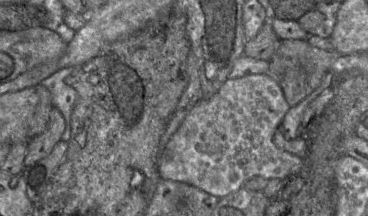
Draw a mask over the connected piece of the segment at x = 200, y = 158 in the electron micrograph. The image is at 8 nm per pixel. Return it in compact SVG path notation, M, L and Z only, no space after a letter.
M268 74L247 75L240 78L228 79L216 94L210 98L201 99L186 115L183 122L177 131L171 136L166 146L161 150L158 158L158 174L160 179L167 181L183 182L210 193L218 198L226 197L227 195L239 190L244 183L253 177L263 177L267 180L276 178L285 180L289 176L296 173L304 163L304 157L291 154L280 149L273 141L273 135L279 128L282 120L290 109L280 85Z

